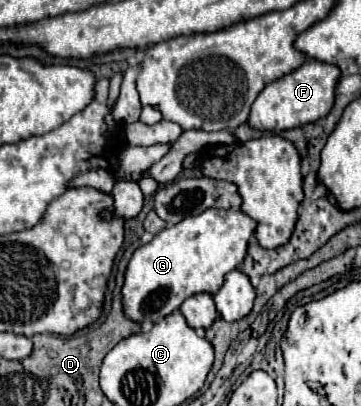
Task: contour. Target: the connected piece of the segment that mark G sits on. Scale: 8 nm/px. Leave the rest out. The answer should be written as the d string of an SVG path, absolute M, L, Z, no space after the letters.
M205 209L201 215L185 217L181 223L165 227L151 243L139 247L127 265L123 285L125 315L139 323L145 319L157 323L177 311L189 295L215 295L223 285L225 273L243 263L249 237L255 229L257 221L239 209Z

